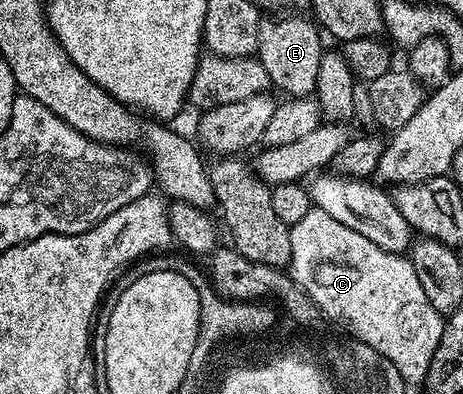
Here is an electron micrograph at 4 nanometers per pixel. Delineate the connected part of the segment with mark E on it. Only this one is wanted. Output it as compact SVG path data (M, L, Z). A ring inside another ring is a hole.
M277 16L274 18L277 18L274 20L274 22L265 22L262 21L260 25L258 25L257 28L257 53L255 57L258 58L259 61L263 63L267 63L268 68L269 68L269 80L270 83L274 87L278 86L279 89L282 90L283 93L282 95L288 96L289 98L307 98L310 97L316 91L317 89L317 81L319 80L319 60L321 59L322 53L323 53L323 45L321 46L321 38L322 35L319 33L318 27L314 25L312 21L307 22L303 18L281 18L285 16ZM269 34L277 34L274 36L273 39L270 40L269 42Z

